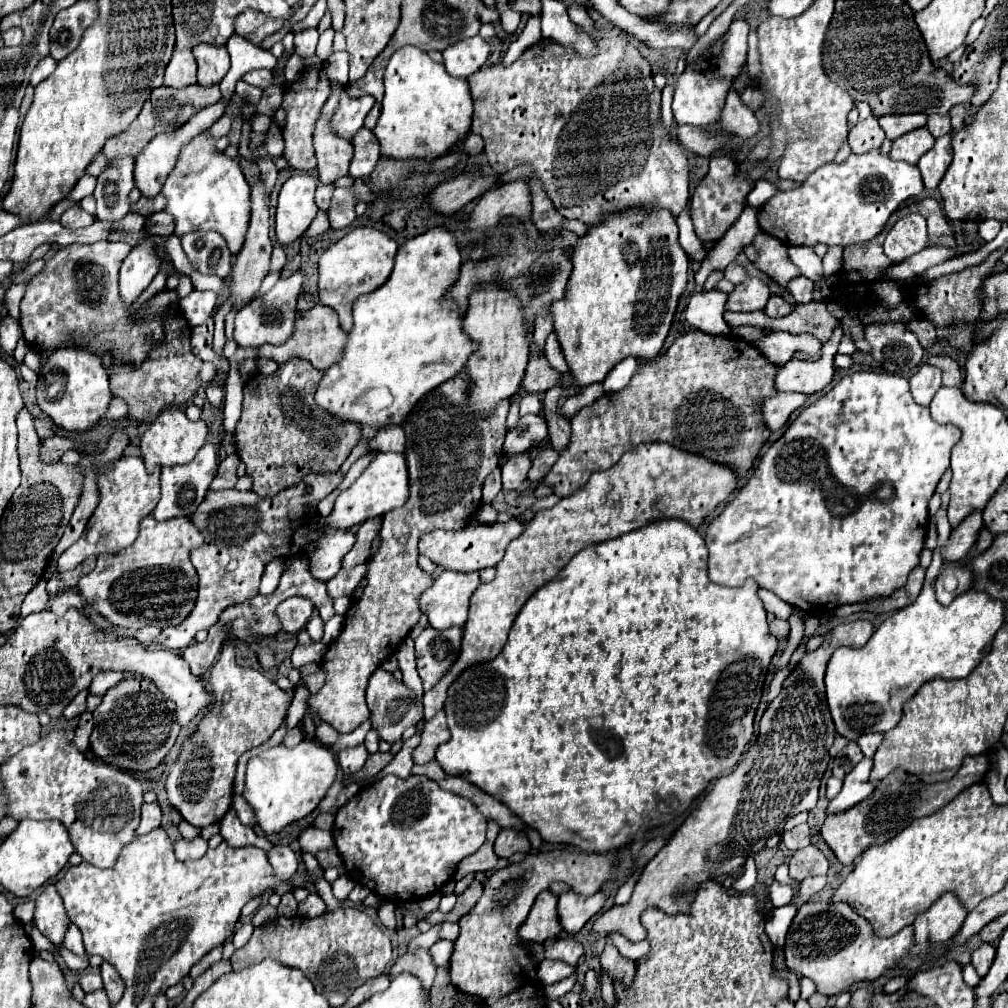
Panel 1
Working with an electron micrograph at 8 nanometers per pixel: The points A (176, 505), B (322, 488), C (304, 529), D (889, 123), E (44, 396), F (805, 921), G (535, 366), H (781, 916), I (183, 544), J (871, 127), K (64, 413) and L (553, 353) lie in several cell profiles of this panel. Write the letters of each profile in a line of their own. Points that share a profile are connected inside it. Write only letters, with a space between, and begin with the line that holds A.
A
B C
D
E K
F
G
H
I
J
L

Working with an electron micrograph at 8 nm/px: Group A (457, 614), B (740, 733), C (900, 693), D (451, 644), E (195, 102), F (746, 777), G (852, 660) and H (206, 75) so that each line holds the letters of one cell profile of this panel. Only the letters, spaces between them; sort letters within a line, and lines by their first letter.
A
B
C G
D
E
F
H

